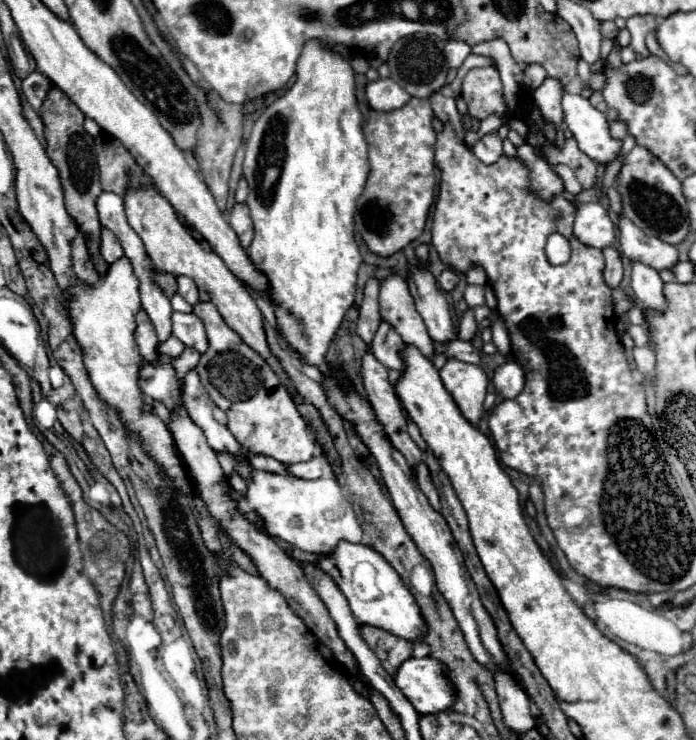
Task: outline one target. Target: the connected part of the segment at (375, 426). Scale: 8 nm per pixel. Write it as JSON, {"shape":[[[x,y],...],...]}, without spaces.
{"shape":[[[325,378],[325,392],[327,392],[327,398],[329,398],[329,404],[333,404],[333,408],[345,418],[349,416],[349,420],[353,420],[353,424],[357,424],[357,434],[361,436],[361,440],[365,440],[365,444],[369,444],[369,450],[373,452],[373,456],[377,458],[379,462],[379,470],[383,474],[383,480],[387,484],[387,490],[391,494],[391,500],[393,500],[393,506],[405,526],[405,530],[409,532],[409,536],[415,540],[419,552],[429,560],[433,572],[435,572],[435,584],[439,588],[439,592],[445,596],[447,604],[451,606],[457,622],[459,622],[459,628],[465,636],[465,642],[473,654],[473,658],[481,664],[481,666],[487,666],[491,668],[493,672],[509,672],[509,674],[515,674],[513,672],[513,666],[509,664],[509,656],[503,648],[503,644],[499,642],[497,638],[497,628],[493,624],[493,618],[489,616],[489,612],[485,610],[485,606],[481,604],[481,598],[479,598],[479,592],[465,568],[465,562],[463,562],[463,554],[461,550],[457,548],[457,542],[453,540],[453,534],[449,532],[449,526],[445,522],[445,518],[435,512],[425,494],[419,490],[417,486],[417,480],[413,476],[413,470],[407,466],[403,454],[399,454],[391,442],[383,436],[381,432],[381,424],[375,420],[375,414],[369,406],[369,402],[365,400],[365,404],[361,404],[361,400],[357,400],[357,396],[341,396],[341,392],[337,392],[337,388],[329,388],[329,378]]]}

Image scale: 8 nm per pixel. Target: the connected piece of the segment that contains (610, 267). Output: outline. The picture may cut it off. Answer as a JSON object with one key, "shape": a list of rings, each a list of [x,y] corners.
{"shape":[[[609,246],[603,250],[603,256],[605,256],[605,270],[603,270],[605,282],[609,288],[617,288],[623,278],[623,266],[619,264],[619,252]]]}

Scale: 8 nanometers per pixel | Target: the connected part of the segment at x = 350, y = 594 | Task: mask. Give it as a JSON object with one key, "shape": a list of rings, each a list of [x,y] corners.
{"shape":[[[339,542],[335,550],[331,550],[329,554],[323,554],[317,562],[313,562],[313,566],[333,578],[333,582],[339,586],[339,590],[347,598],[351,612],[359,624],[385,628],[387,632],[393,632],[395,636],[401,636],[405,640],[423,638],[425,620],[419,612],[419,606],[413,594],[407,590],[407,586],[397,576],[397,572],[389,566],[389,562],[381,554],[377,554],[373,548],[365,544]]]}

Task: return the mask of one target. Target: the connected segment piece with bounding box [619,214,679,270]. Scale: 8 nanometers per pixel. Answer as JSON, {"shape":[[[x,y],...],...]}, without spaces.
{"shape":[[[623,214],[619,216],[619,244],[621,252],[629,260],[643,262],[655,270],[671,268],[679,260],[675,246],[665,244],[663,240],[657,240],[655,236],[641,232],[641,228],[637,228]]]}

